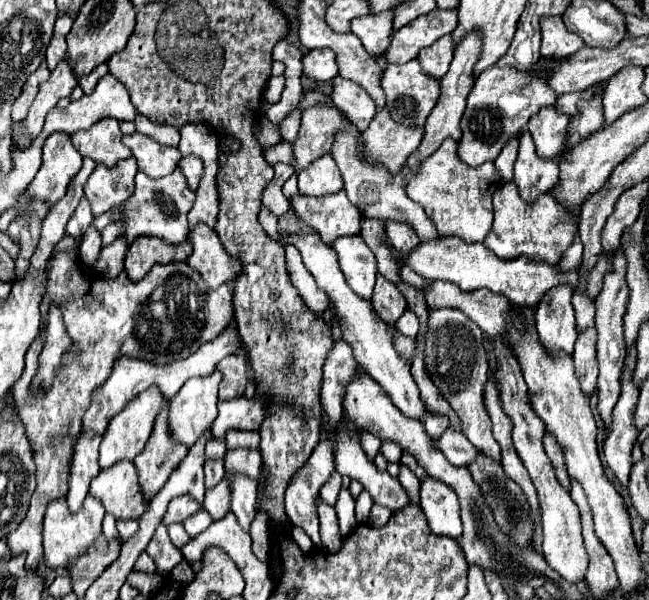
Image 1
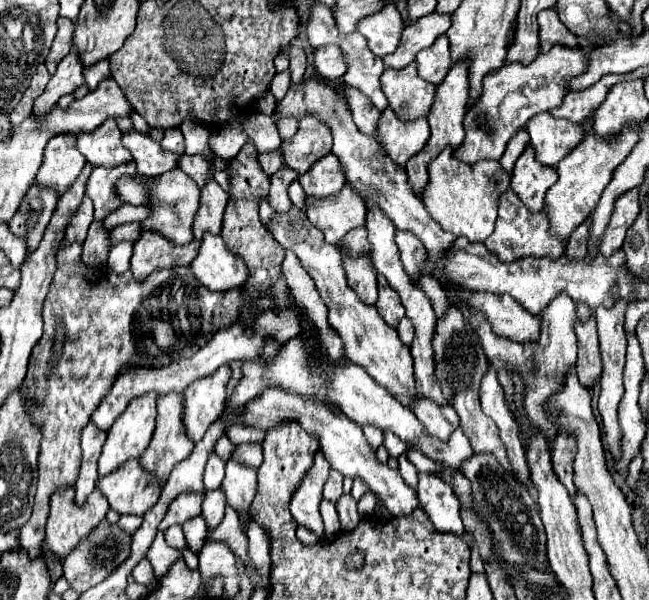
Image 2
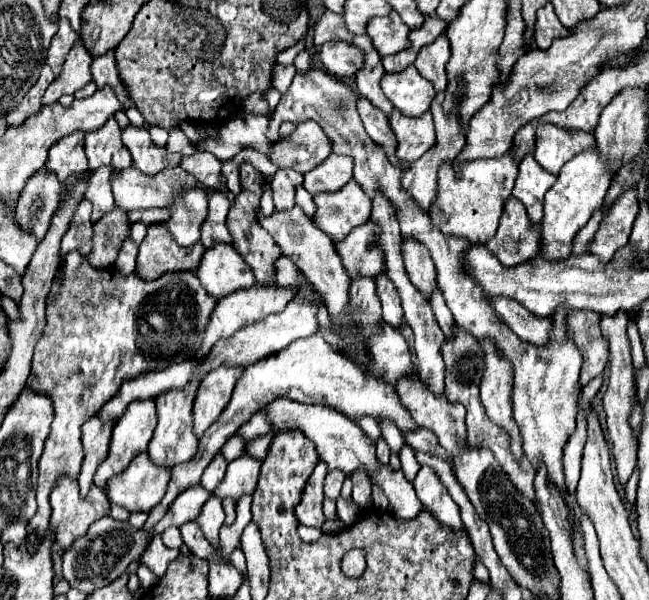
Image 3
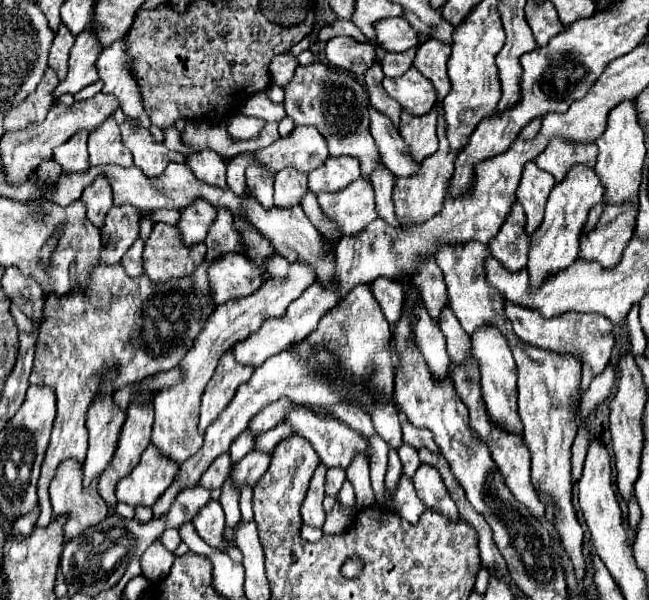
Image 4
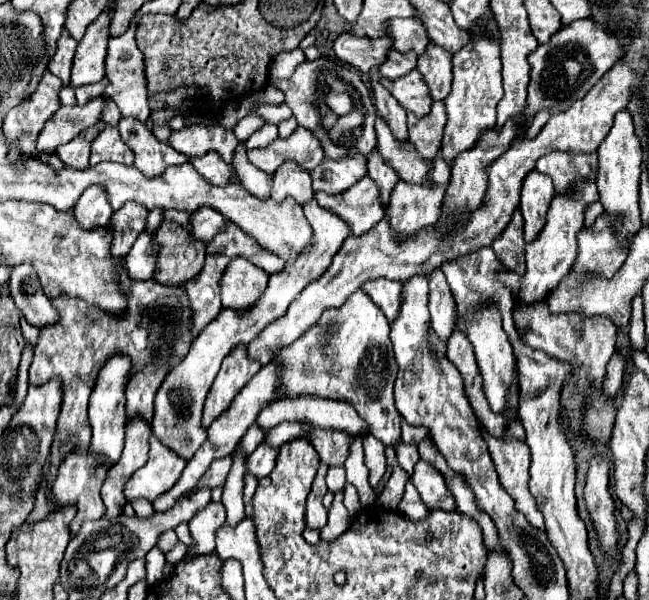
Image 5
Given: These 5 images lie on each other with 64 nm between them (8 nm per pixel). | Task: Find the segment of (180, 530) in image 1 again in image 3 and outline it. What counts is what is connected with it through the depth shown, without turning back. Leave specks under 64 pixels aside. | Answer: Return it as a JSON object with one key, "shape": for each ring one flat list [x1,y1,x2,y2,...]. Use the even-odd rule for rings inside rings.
{"shape":[[170,526,170,530,166,530,166,532,162,534,162,540,164,540,164,544,166,544,168,548,180,548,180,546,184,544,178,526]]}

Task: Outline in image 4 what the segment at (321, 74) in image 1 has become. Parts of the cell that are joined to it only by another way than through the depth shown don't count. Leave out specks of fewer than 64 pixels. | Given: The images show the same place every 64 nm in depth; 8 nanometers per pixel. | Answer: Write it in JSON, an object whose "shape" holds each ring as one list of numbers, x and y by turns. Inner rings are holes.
{"shape":[[338,36,326,44,328,66,340,72,350,72,354,76,364,74,374,62,374,56,376,56,374,44,360,44,352,38]]}

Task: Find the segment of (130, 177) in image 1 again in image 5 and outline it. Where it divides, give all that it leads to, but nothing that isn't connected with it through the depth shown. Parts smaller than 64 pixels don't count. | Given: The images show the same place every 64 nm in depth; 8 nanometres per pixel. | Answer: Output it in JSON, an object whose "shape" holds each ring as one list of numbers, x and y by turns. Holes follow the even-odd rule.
{"shape":[[102,186,86,188,74,206,74,216,86,230,106,228,110,214,112,214,112,206,110,206,110,200,106,198,106,190,102,190]]}

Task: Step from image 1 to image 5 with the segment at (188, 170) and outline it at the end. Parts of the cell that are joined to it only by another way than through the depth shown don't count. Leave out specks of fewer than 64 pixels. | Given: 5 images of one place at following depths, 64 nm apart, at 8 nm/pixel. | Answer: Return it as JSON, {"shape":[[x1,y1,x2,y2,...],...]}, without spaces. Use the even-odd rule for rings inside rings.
{"shape":[[206,152,204,156,196,156,190,158,190,164,198,170,198,174,202,174,202,178,206,178,212,186,226,186,230,182,230,174,232,174,232,166,226,164,216,152]]}

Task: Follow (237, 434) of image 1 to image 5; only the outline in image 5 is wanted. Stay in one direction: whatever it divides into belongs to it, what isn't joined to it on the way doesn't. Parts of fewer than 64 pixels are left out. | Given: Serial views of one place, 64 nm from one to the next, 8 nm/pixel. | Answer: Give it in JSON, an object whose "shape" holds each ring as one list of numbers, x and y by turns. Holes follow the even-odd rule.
{"shape":[[300,396,300,398,280,398,270,402,256,418,256,424,262,430,270,430,286,420,308,420,314,426,322,426,322,428,340,428,344,432,350,432,352,436,364,436,366,434,366,422,362,422,362,418,358,418,358,412,354,410,354,406,350,406,348,402,342,400,326,400,326,398,308,398,308,396]]}

